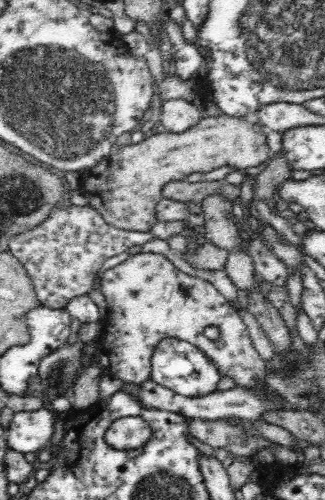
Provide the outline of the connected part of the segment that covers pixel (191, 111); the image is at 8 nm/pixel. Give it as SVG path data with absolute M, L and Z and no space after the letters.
M170 99L161 107L161 122L168 132L180 133L194 127L201 119L199 108L184 99Z

